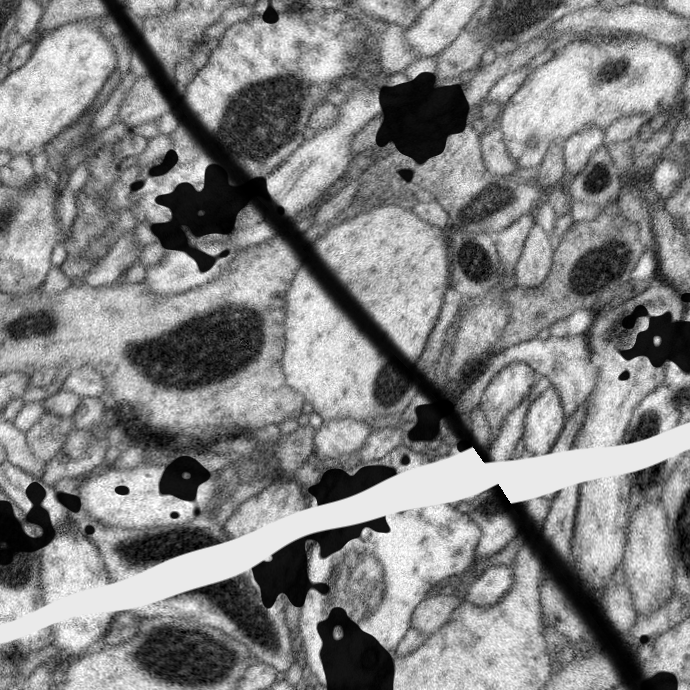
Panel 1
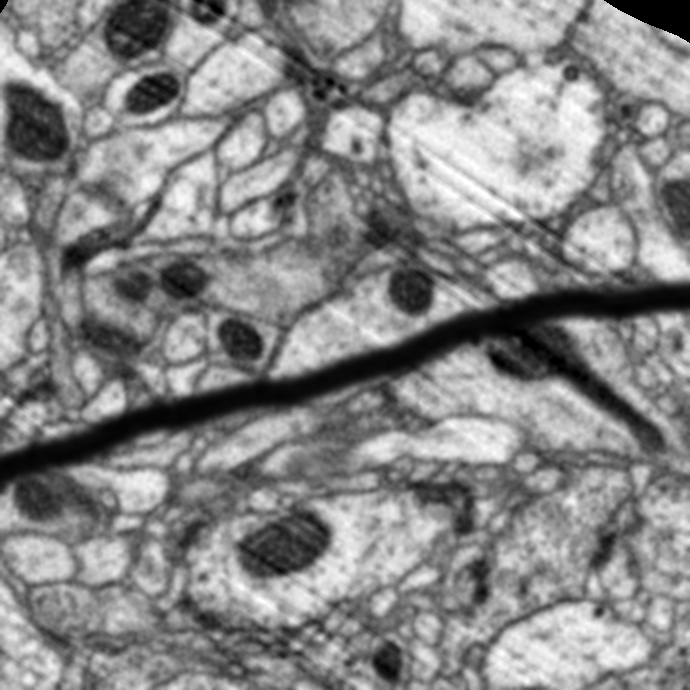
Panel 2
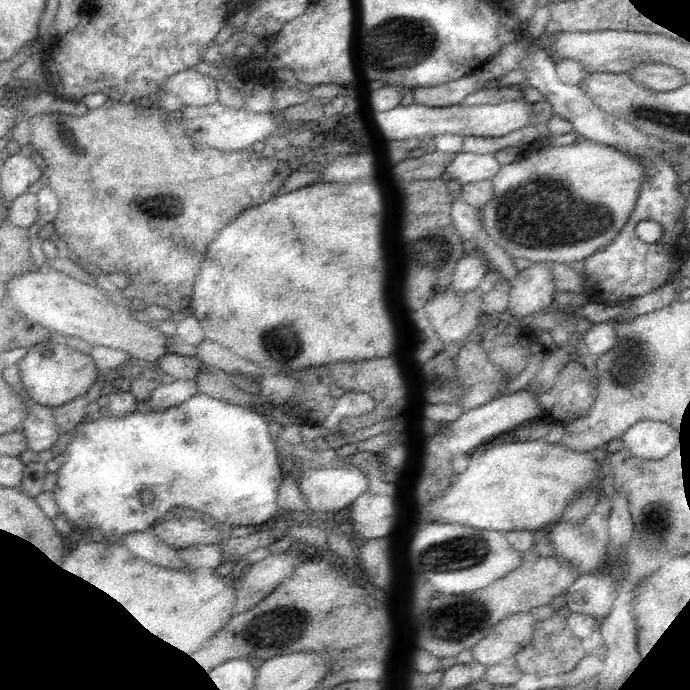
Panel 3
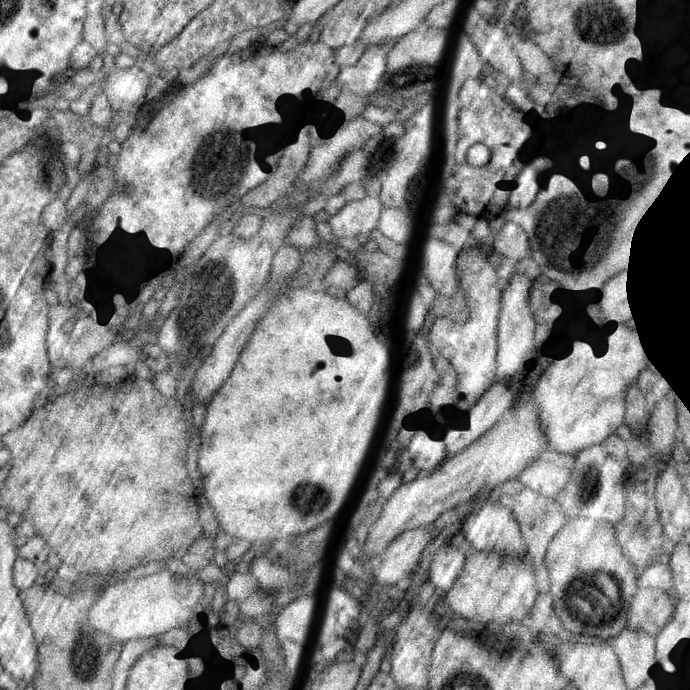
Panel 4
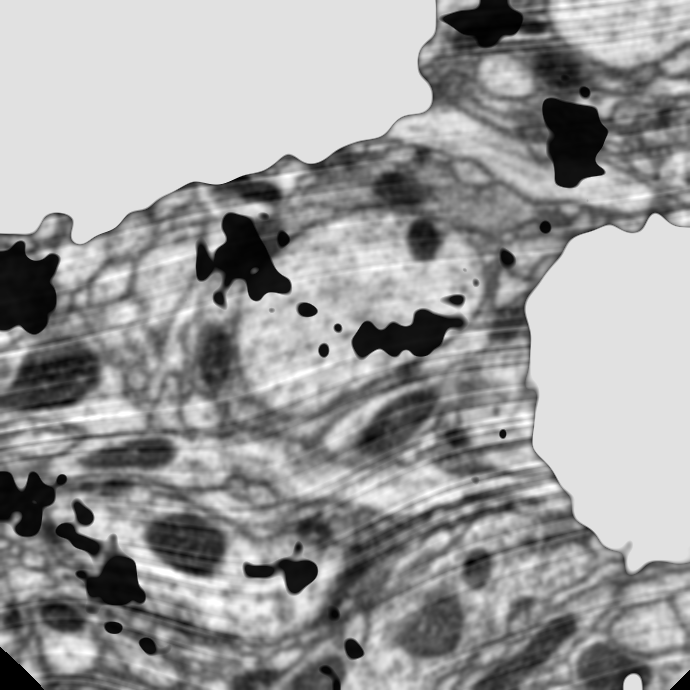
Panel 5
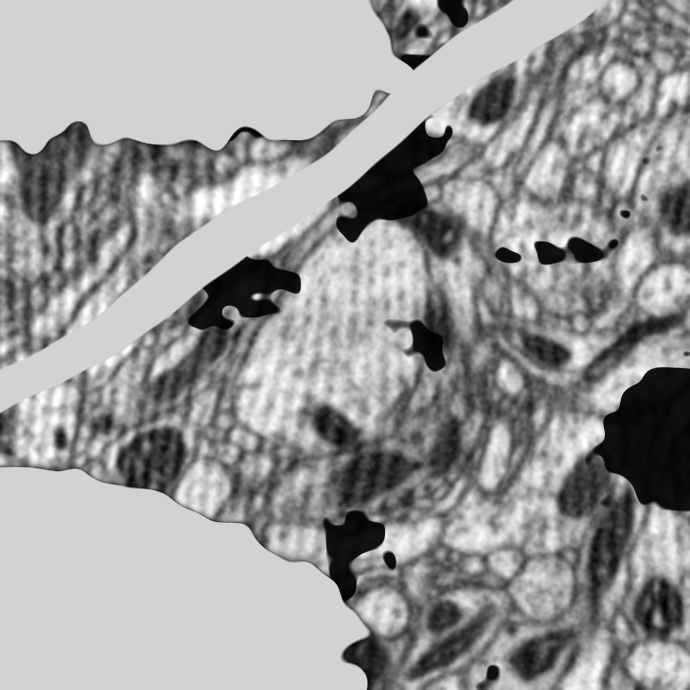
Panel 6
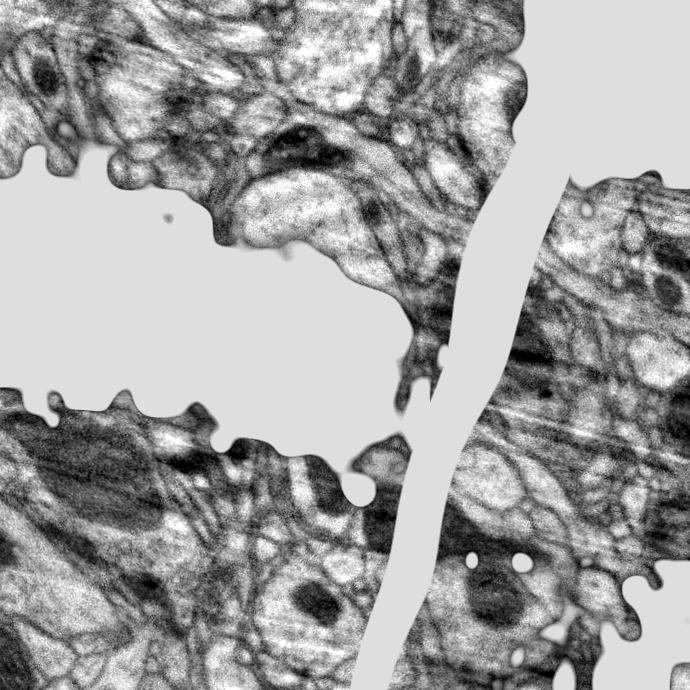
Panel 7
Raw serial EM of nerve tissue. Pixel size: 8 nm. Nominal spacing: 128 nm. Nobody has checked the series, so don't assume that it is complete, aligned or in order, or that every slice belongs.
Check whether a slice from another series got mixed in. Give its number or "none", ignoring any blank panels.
none

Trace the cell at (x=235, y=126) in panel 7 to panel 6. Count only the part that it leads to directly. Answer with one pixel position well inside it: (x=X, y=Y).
(x=472, y=200)

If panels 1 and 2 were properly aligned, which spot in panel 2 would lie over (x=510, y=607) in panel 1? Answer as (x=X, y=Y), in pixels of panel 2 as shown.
(x=406, y=49)

